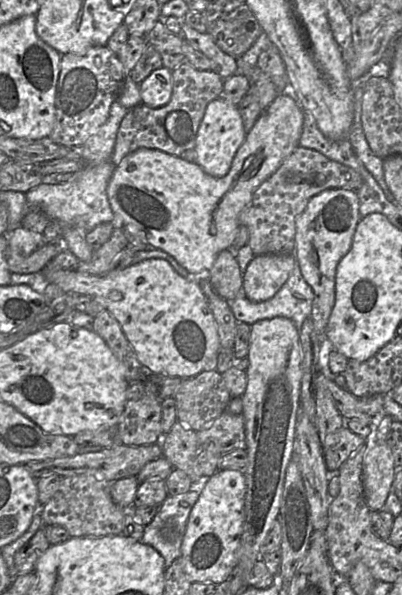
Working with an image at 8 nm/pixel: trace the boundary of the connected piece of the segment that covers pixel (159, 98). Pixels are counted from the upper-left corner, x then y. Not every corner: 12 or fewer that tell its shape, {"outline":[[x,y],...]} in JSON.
{"outline":[[153,71],[139,84],[142,103],[166,105],[172,96],[172,71]]}

